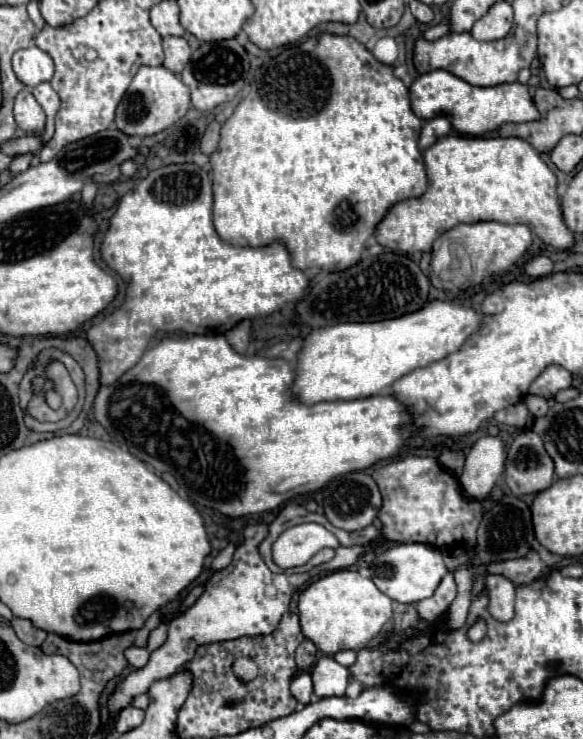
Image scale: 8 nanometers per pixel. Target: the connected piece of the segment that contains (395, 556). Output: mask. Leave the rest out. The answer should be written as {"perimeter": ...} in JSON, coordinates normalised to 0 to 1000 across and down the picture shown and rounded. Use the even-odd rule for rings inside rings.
{"perimeter":[[[705,735],[674,737],[660,748],[647,751],[640,762],[633,765],[633,770],[636,770],[636,783],[647,792],[647,797],[684,816],[715,816],[722,811],[739,808],[753,786],[767,775],[756,746],[739,743],[736,737],[705,737]]]}

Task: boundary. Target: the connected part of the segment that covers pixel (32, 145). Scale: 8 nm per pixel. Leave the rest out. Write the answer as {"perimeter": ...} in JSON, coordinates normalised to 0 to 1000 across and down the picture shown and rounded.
{"perimeter":[[[33,185],[2,196],[2,204],[12,210],[39,210],[39,207],[63,207],[74,199],[70,185]]]}

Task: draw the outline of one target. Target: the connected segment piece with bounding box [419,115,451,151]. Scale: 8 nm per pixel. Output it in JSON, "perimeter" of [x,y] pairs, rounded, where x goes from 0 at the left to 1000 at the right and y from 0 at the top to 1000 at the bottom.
{"perimeter":[[[753,156],[743,161],[732,161],[726,166],[726,177],[722,177],[722,188],[719,188],[719,202],[732,202],[736,196],[743,196],[753,185],[763,185],[774,180],[774,166],[767,158]]]}

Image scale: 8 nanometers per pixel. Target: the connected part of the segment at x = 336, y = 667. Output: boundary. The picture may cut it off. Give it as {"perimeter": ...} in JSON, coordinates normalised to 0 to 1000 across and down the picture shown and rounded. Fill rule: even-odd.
{"perimeter":[[[551,889],[537,903],[537,938],[544,943],[592,940],[599,924],[599,908],[581,900],[571,889]]]}

